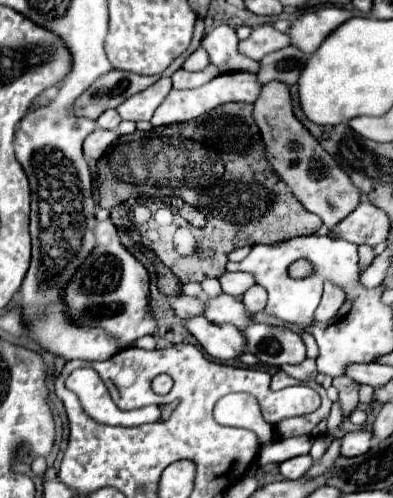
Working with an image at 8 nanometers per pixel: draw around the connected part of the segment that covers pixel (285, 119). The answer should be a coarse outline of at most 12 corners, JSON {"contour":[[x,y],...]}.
{"contour":[[270,81],[254,119],[272,169],[328,231],[360,191]]}

